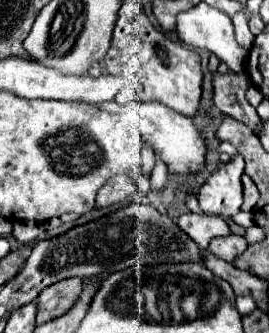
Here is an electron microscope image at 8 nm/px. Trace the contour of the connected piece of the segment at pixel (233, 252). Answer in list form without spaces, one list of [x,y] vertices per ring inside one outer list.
[[[229,234],[229,236],[217,236],[215,240],[211,240],[211,244],[207,246],[207,252],[215,254],[225,262],[233,262],[233,258],[239,256],[245,248],[247,248],[247,242],[243,236]]]

